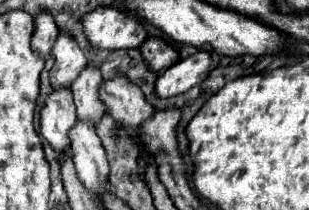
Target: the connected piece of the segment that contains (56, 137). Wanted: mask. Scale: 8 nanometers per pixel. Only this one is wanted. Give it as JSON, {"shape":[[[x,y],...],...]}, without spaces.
{"shape":[[[54,90],[46,100],[44,110],[40,112],[40,132],[52,146],[52,150],[62,156],[70,150],[70,130],[76,124],[76,106],[72,100],[72,92]]]}

